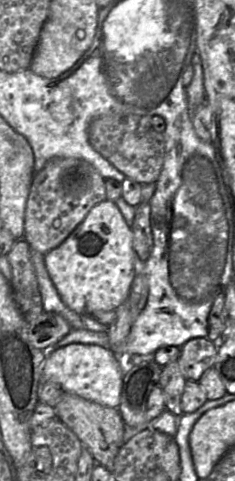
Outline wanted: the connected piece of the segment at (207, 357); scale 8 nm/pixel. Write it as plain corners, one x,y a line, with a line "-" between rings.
207,337
192,338
181,347
178,363
187,380
198,382
210,368
214,368
218,343

